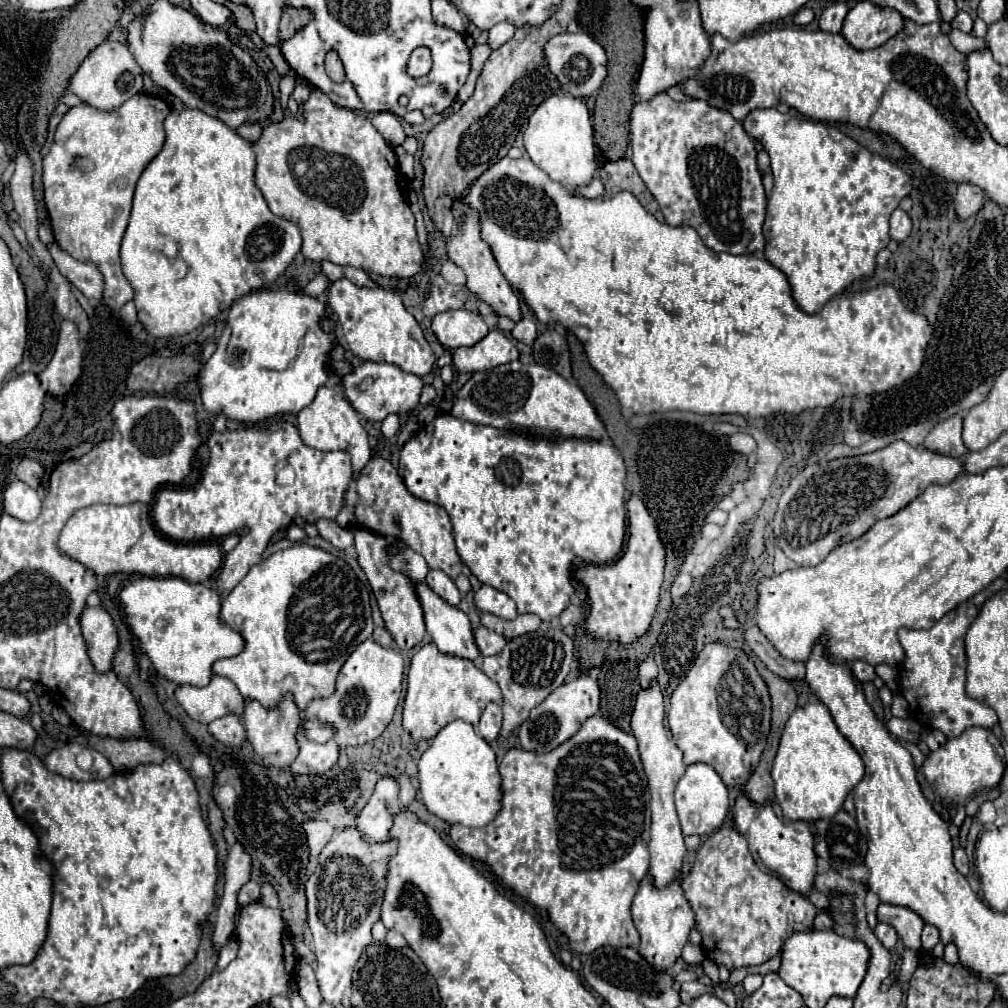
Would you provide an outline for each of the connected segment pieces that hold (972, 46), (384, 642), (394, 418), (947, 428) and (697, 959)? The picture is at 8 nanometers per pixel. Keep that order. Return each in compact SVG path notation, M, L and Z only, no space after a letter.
M953 29L951 35L949 35L953 47L957 51L961 51L963 55L971 53L971 51L977 51L977 49L985 49L985 41L983 39L977 39L977 37L971 37L967 33L961 33L959 29Z
M375 627L373 641L377 641L381 647L391 647L393 645L393 637L389 635L389 631L385 627Z
M391 413L383 419L383 435L385 437L393 437L397 431L399 431L399 415L397 413Z
M953 415L937 423L925 437L923 447L929 451L937 451L941 455L963 459L967 453L967 447L961 441L961 425L963 425L963 419L959 415Z
M687 943L685 949L683 949L683 959L687 963L701 963L705 959L703 955L703 949L699 945L693 945L693 943Z

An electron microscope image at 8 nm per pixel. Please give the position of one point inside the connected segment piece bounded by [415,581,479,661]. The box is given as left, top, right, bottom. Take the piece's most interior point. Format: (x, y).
(449, 627)

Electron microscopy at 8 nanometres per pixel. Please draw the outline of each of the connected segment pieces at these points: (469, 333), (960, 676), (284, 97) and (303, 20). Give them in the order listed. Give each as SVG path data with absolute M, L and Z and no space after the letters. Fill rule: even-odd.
M465 309L439 313L437 317L433 317L431 329L437 335L439 343L449 349L471 347L489 333L489 327L481 319L481 315Z
M963 601L943 619L939 619L931 629L899 631L899 643L907 653L901 667L901 691L909 703L909 717L913 717L921 725L937 723L935 727L941 729L947 735L947 739L959 737L969 727L991 729L997 723L997 713L991 707L971 699L965 693L965 671L967 671L965 633L973 623L973 619L977 617L977 613L979 609L971 601ZM941 713L947 715L947 721L939 717Z
M291 71L291 73L287 73L285 77L282 77L279 83L279 100L280 104L283 105L283 109L287 109L287 101L291 97L291 93L293 93L293 87L295 87L295 73Z
M287 7L279 24L279 30L282 32L281 43L285 39L289 39L291 35L295 35L299 29L303 29L307 25L307 17L311 19L309 9L293 9L293 7Z

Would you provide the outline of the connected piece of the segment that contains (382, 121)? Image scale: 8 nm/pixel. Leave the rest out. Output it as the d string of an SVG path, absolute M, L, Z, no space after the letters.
M375 113L373 115L373 125L379 129L379 133L385 137L385 141L389 141L389 145L393 149L397 145L401 145L407 137L401 123L397 121L397 117L393 113Z

